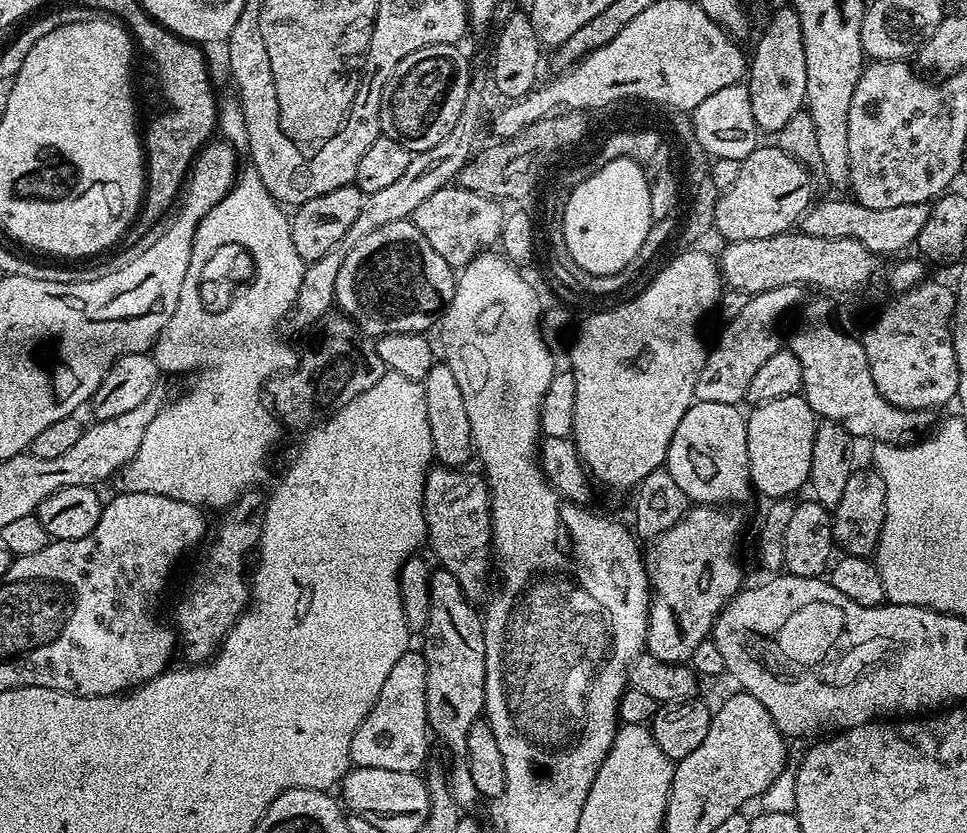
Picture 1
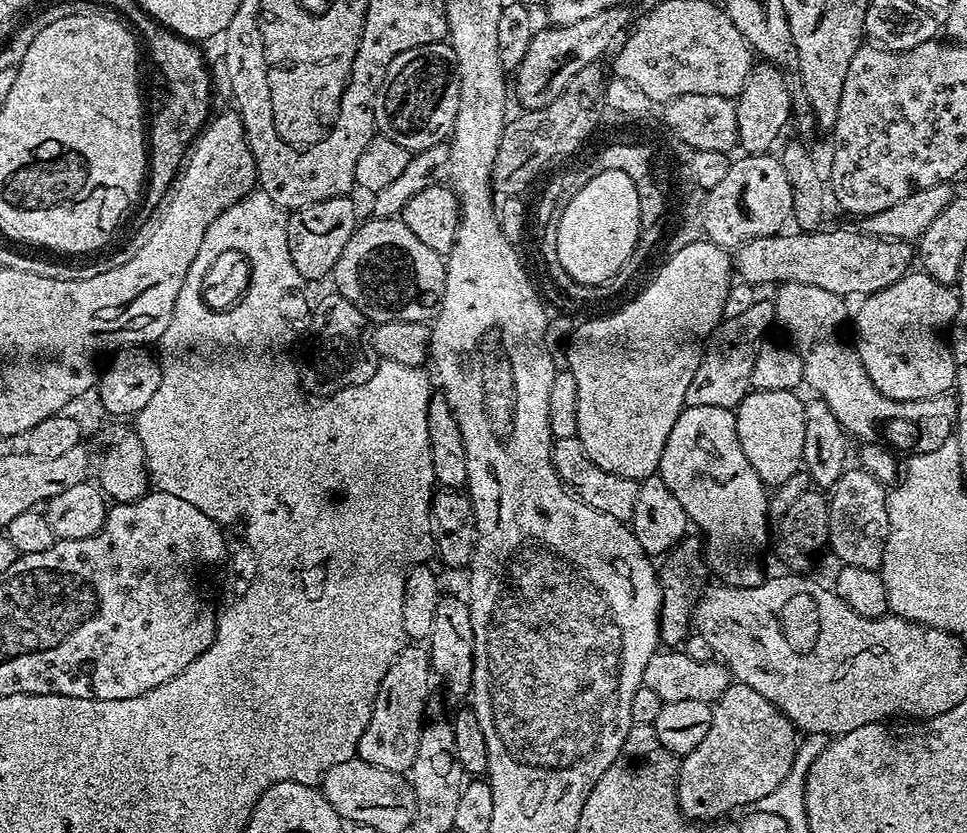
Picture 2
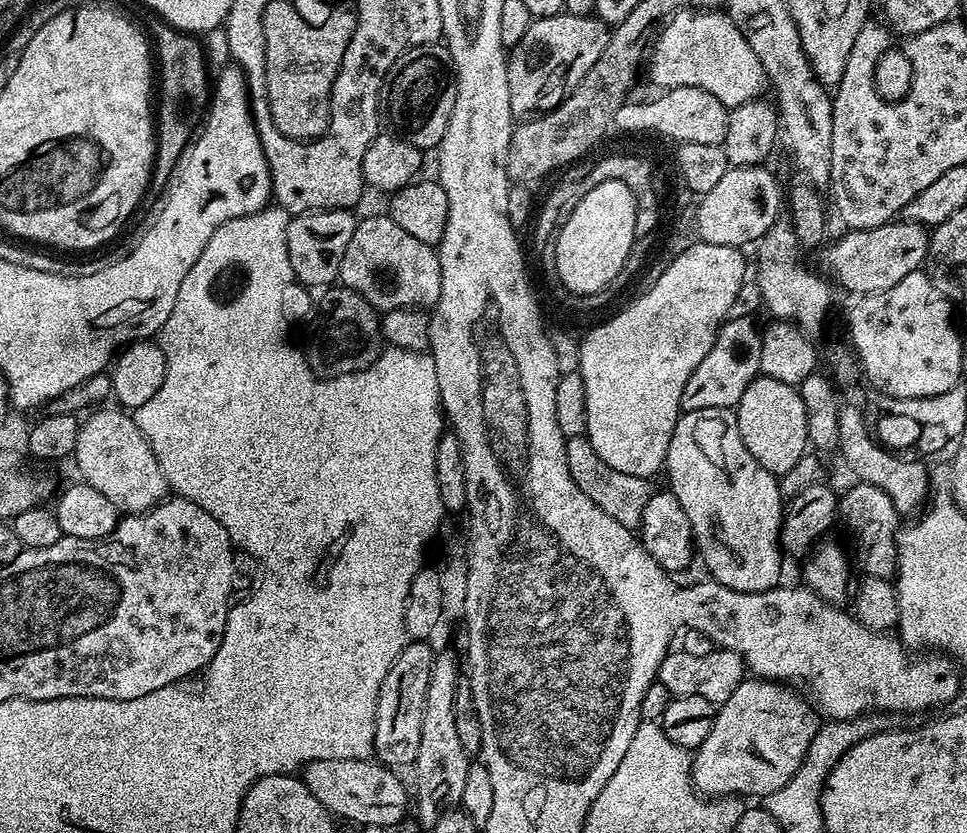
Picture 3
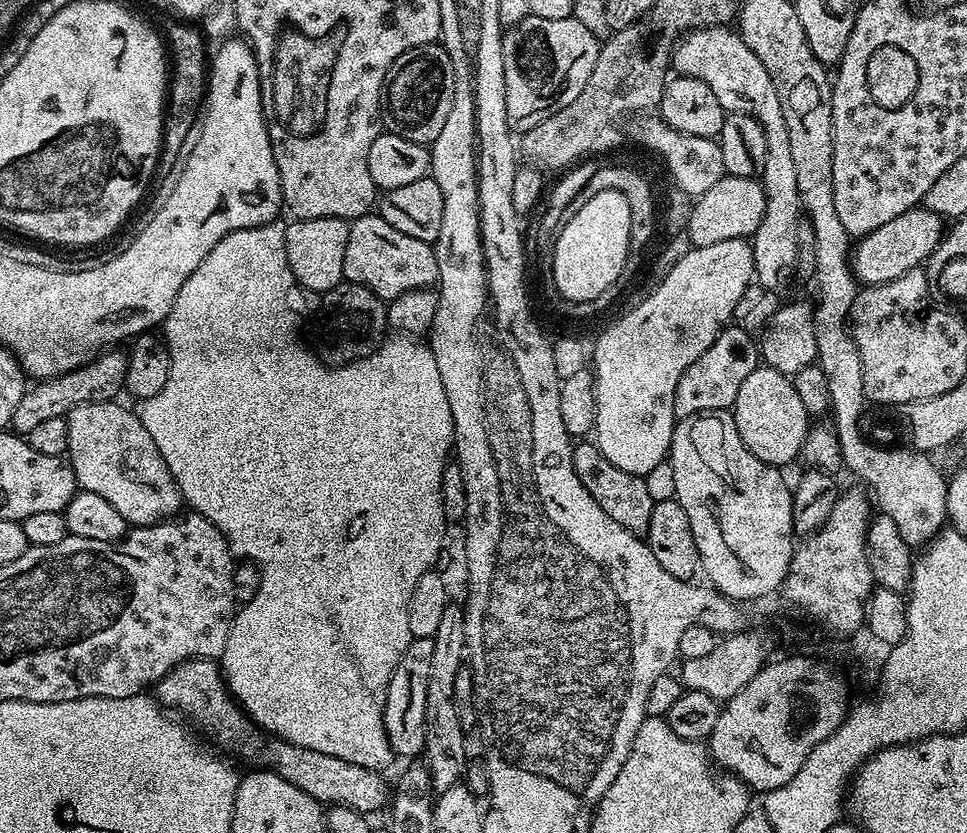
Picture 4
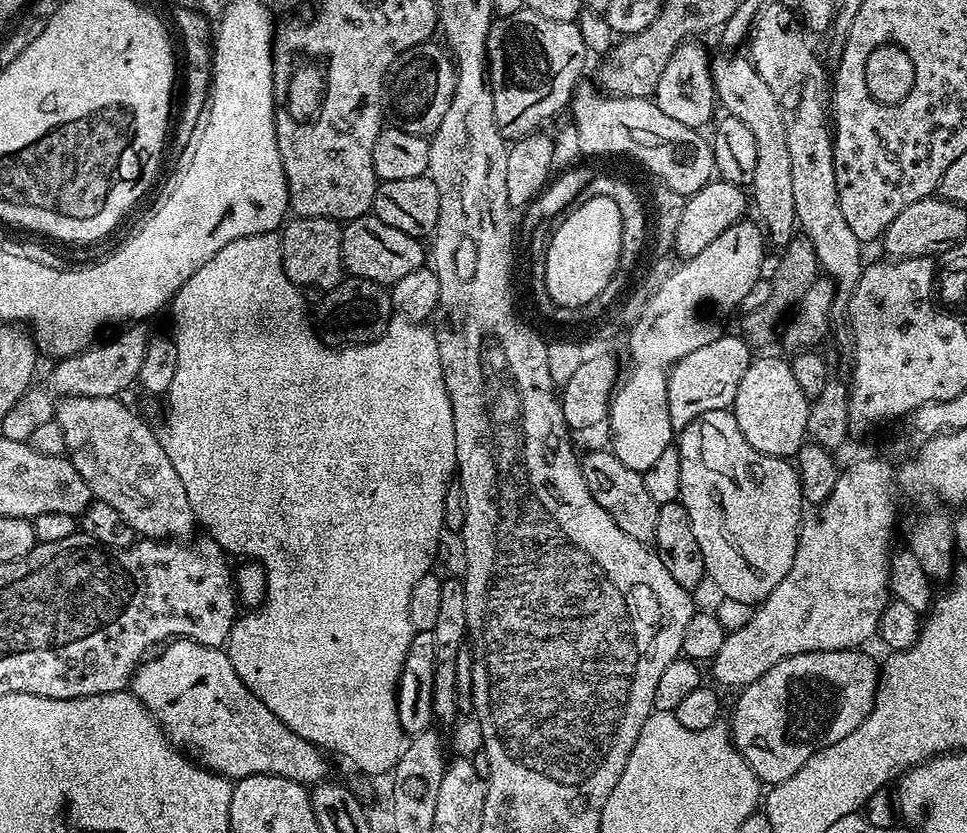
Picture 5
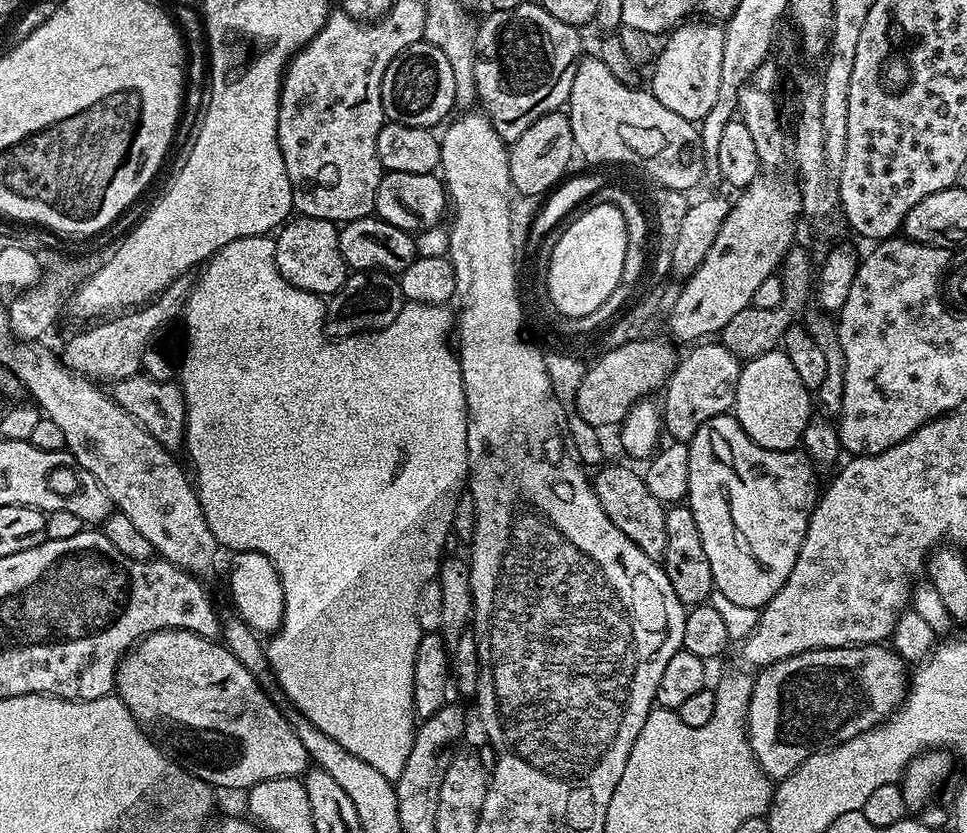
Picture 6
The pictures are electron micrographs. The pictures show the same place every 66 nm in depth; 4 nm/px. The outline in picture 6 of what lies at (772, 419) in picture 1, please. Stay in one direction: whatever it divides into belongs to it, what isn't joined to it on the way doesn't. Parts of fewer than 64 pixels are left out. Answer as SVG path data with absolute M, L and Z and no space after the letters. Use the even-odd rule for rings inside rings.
M773 350L741 367L734 415L758 446L766 450L790 450L803 441L808 421L814 415L814 400L808 396L810 389L798 378L790 358L782 350Z

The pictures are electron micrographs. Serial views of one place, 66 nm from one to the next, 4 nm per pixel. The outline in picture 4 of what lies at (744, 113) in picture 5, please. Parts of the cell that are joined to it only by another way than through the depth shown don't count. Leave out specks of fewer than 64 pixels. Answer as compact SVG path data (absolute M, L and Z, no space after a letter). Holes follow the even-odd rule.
M728 26L693 28L681 36L672 50L671 67L681 76L693 76L706 82L706 86L714 90L714 98L718 98L725 113L752 116L762 126L762 134L766 134L766 166L762 166L758 177L764 186L764 213L750 243L756 267L755 283L761 284L765 290L780 288L796 272L800 249L798 222L802 218L802 209L794 157L790 155L790 134L786 130L786 118L782 118L778 90L774 90L774 82L770 82L770 74L766 74L766 66L762 66L758 54L746 46L739 31Z

